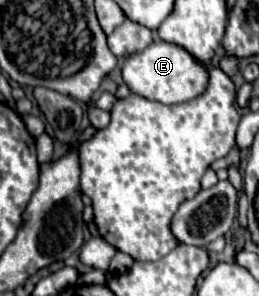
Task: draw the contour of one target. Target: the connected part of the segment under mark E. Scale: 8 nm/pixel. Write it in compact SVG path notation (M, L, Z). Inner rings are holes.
M154 41L142 53L134 53L122 67L122 77L132 93L160 103L184 103L200 97L208 87L208 67L180 45Z

